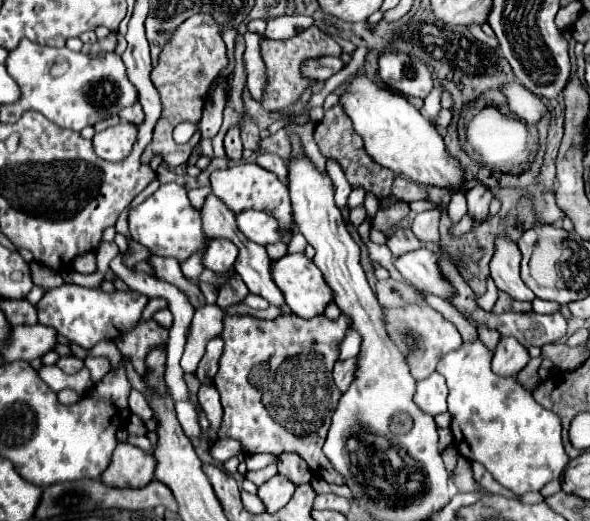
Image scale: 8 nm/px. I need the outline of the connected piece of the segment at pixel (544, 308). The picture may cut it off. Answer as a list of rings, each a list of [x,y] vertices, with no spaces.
[[[534,298],[532,308],[534,308],[534,312],[540,312],[540,314],[554,314],[554,312],[560,312],[562,306],[556,302],[544,302],[540,298]]]

